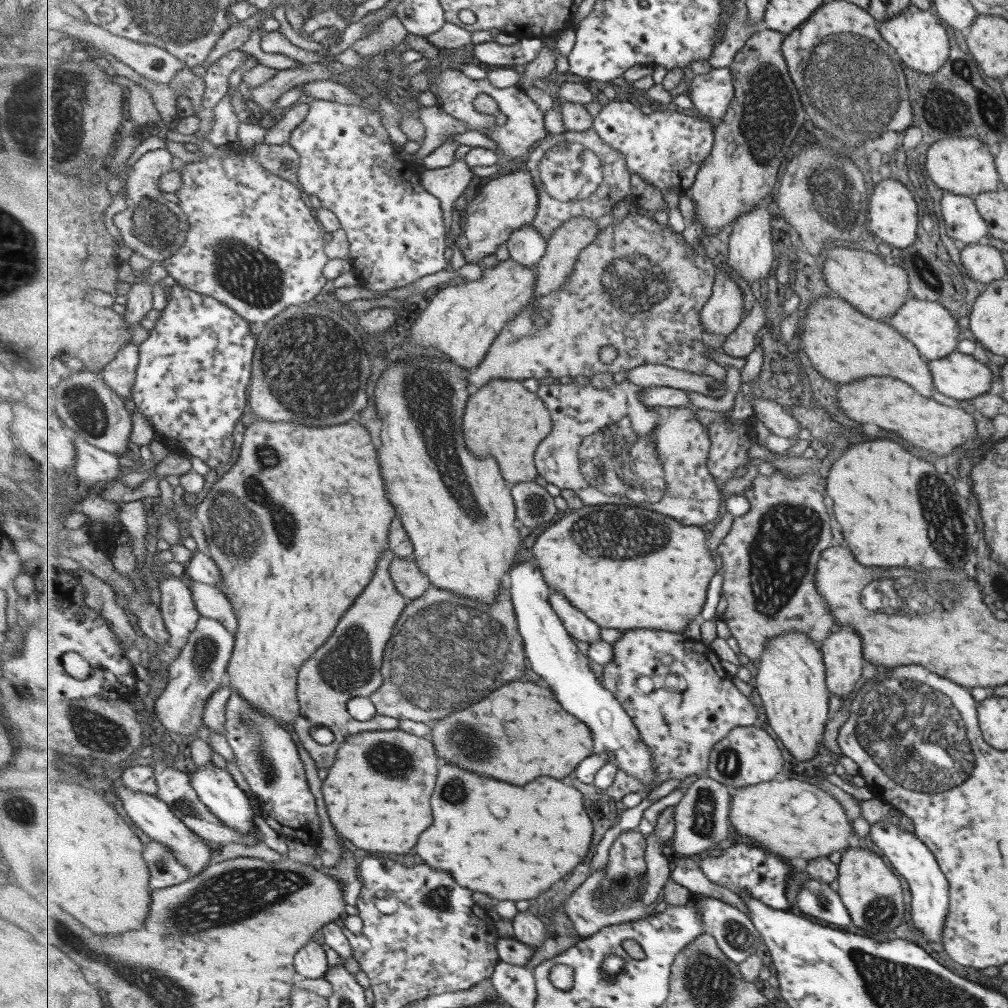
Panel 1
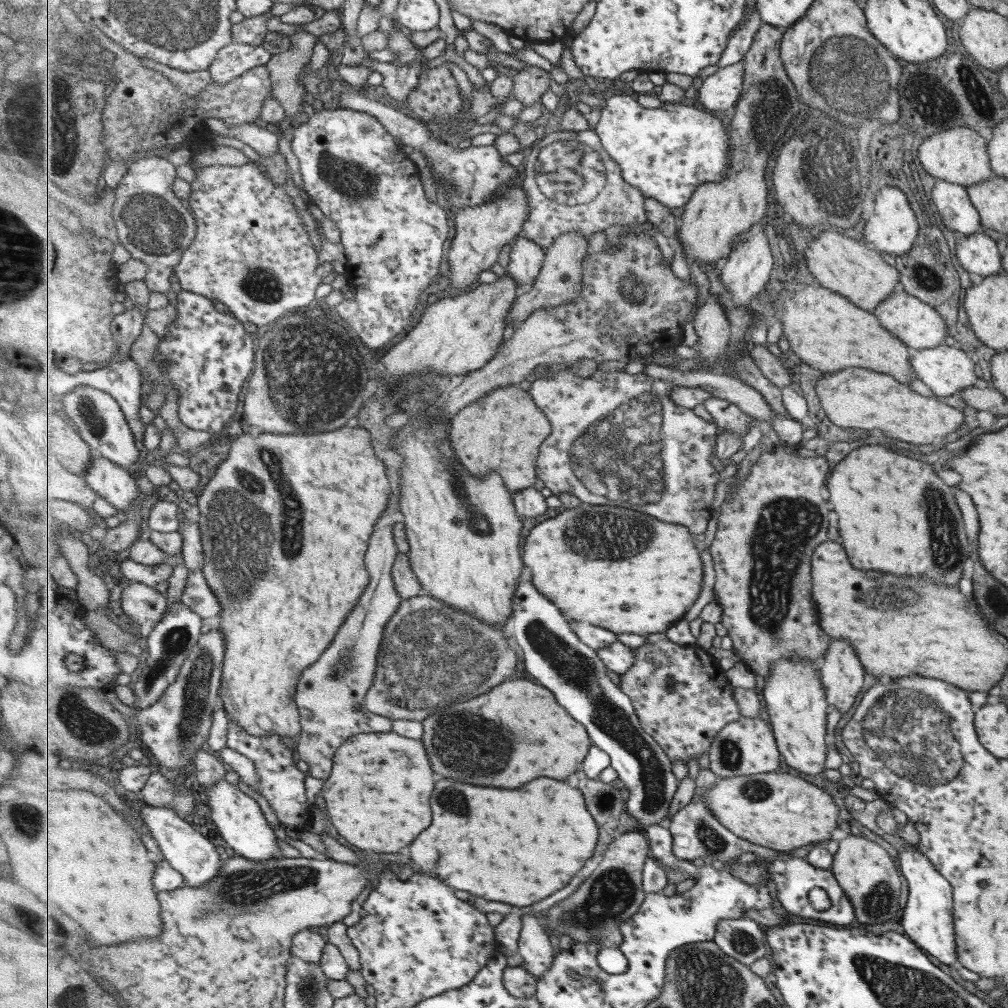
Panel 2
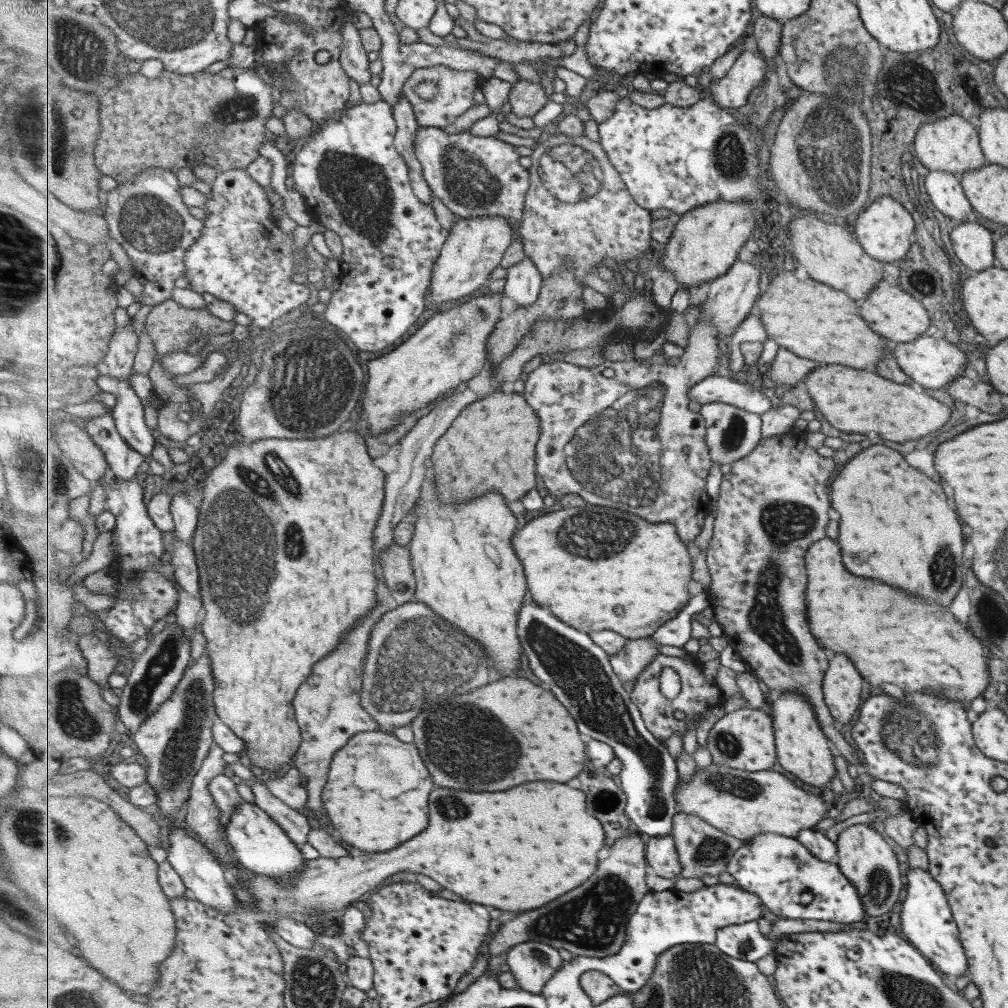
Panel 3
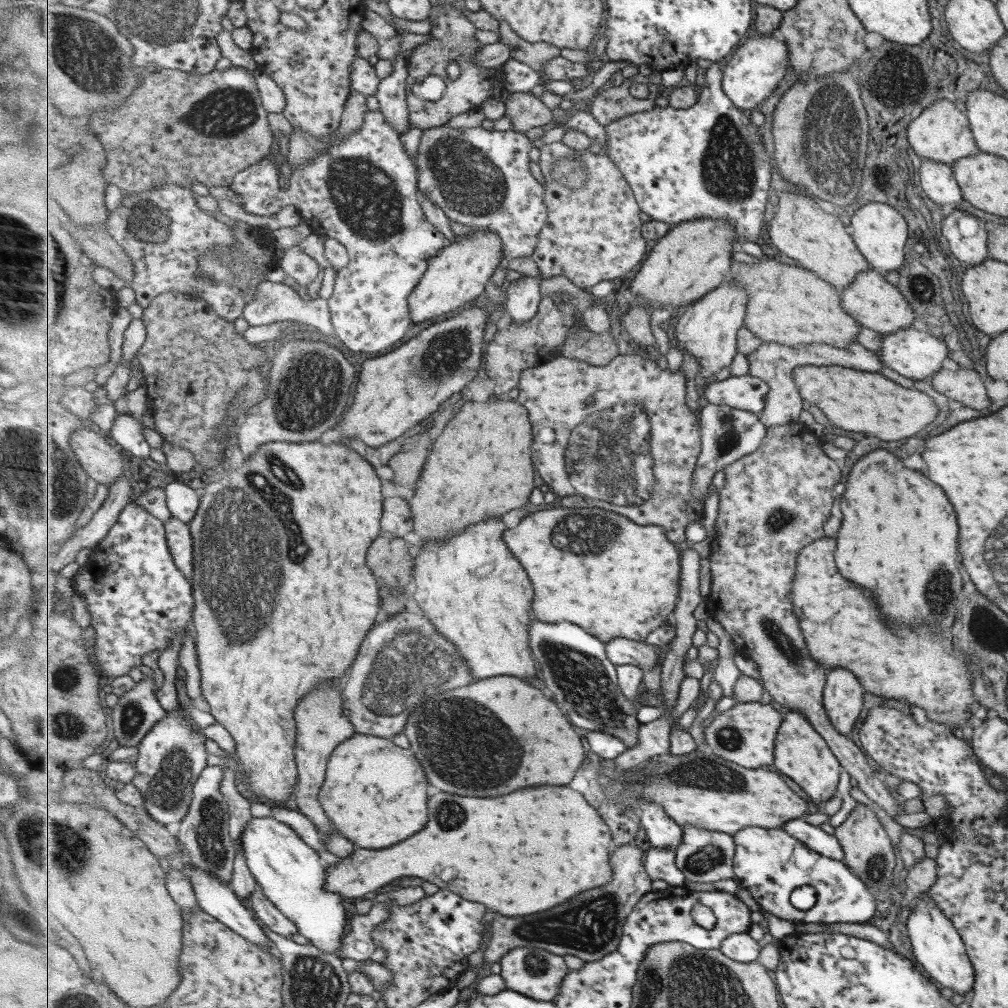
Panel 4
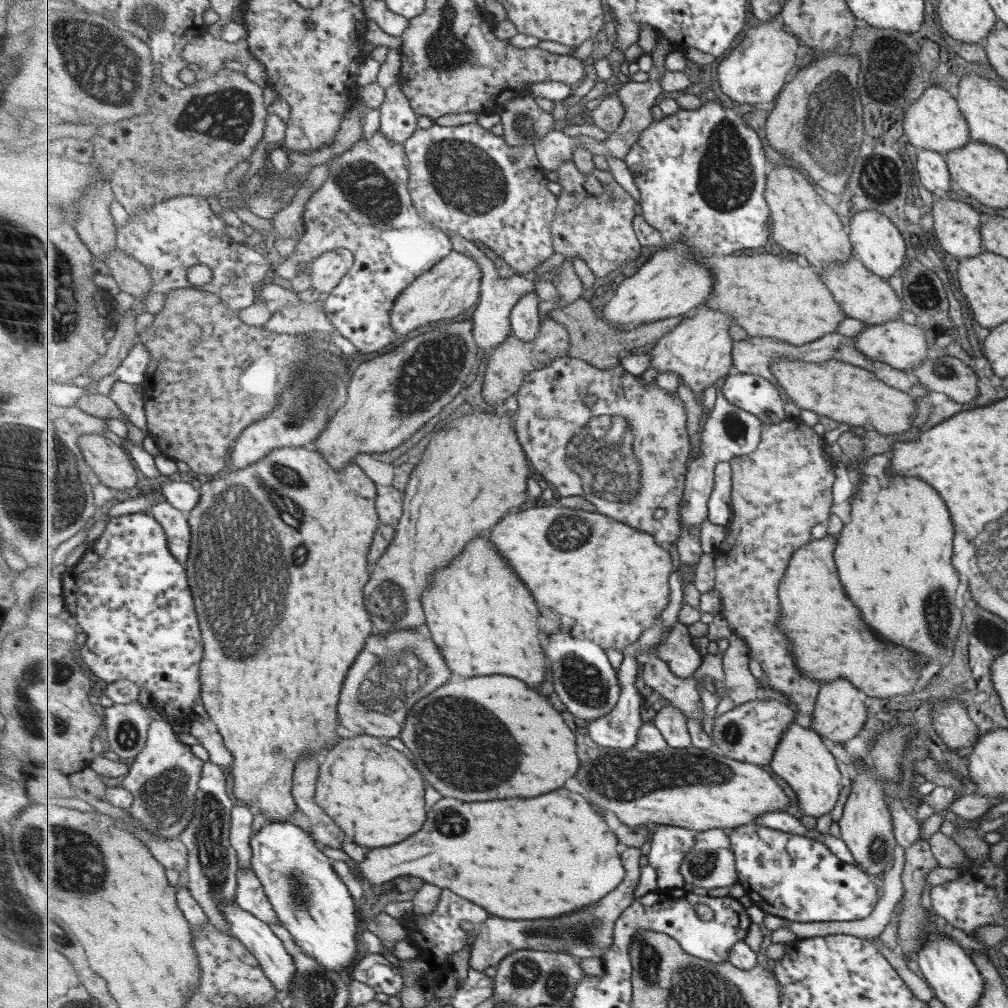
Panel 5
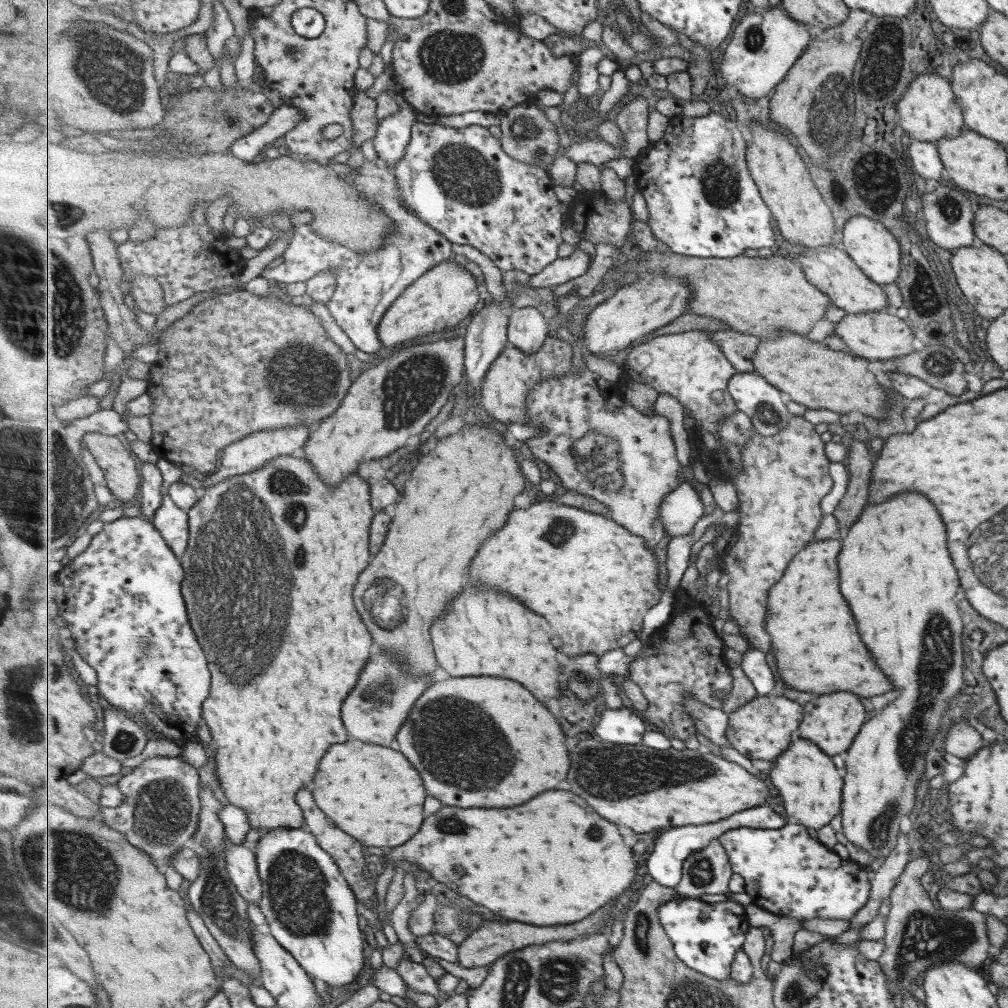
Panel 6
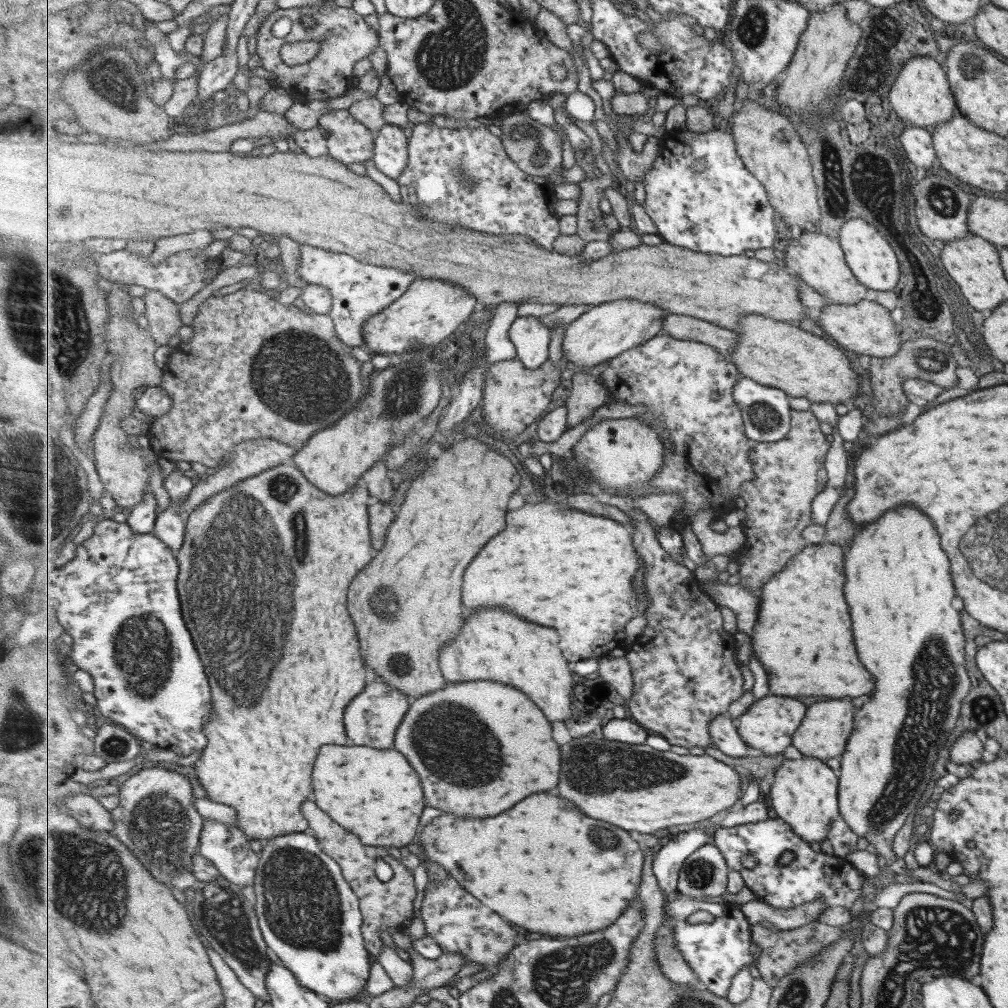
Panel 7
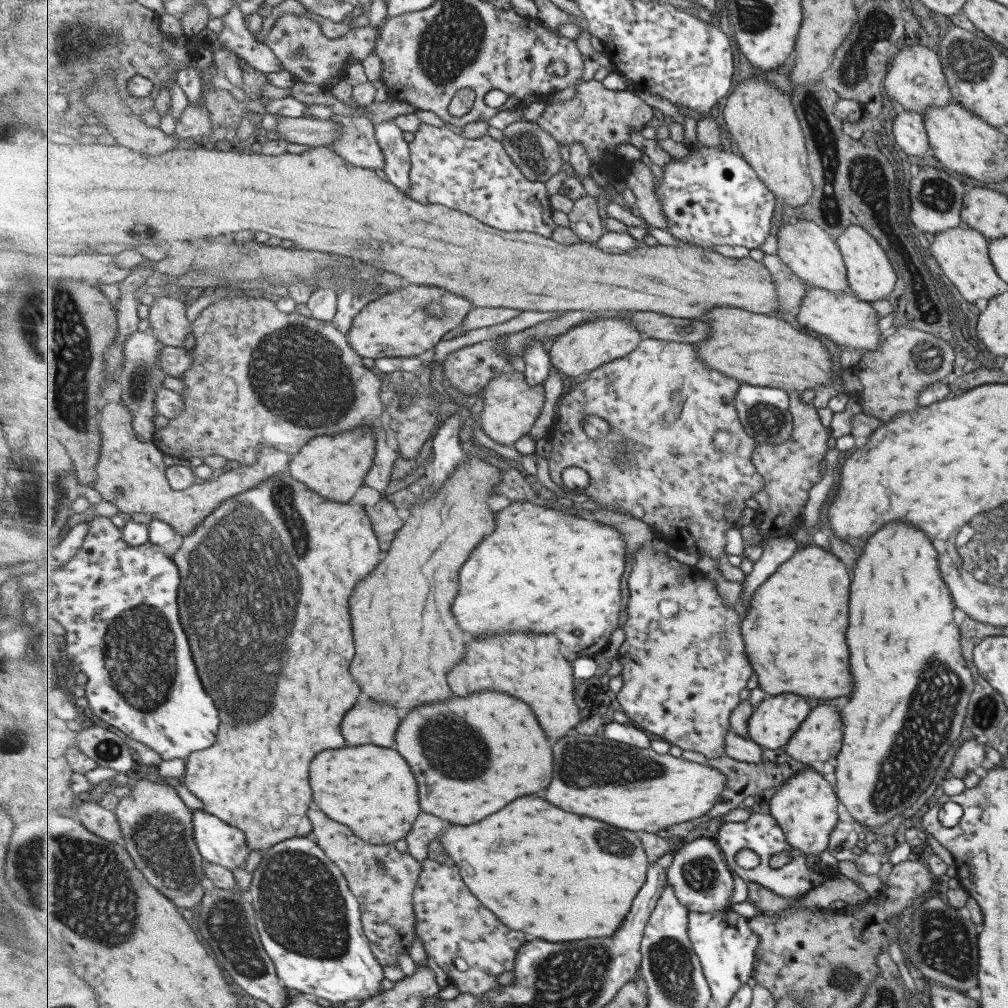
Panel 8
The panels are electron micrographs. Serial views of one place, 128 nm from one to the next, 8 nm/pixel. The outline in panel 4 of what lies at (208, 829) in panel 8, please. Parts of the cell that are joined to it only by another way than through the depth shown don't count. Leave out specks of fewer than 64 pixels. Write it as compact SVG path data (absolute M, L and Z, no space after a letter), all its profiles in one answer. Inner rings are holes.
M261 886L252 894L250 903L260 920L270 926L271 930L285 937L291 937L299 933L295 922L276 907L276 904L264 893Z

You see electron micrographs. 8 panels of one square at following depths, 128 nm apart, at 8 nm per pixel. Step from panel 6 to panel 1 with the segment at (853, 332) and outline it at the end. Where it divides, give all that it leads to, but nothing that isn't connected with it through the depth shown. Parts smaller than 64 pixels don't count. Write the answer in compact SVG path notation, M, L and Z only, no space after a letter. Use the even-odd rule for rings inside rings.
M957 350L943 358L927 362L933 387L943 396L955 400L968 401L988 392L991 380L994 378L986 364Z

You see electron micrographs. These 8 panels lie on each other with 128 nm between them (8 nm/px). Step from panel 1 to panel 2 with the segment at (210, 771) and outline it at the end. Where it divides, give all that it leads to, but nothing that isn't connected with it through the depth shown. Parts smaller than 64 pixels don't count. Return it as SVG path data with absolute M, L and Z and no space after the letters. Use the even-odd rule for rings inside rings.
M223 779L201 791L201 796L210 807L210 818L218 827L220 836L235 855L241 855L255 862L283 858L277 846L277 836L265 820L261 806L251 796L241 792L237 785Z

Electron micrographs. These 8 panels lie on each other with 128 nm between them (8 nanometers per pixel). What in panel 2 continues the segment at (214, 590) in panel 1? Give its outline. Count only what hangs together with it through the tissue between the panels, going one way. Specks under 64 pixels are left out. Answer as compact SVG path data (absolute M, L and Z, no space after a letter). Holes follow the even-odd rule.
M189 569L181 600L201 618L220 618L224 607L213 591L201 569Z

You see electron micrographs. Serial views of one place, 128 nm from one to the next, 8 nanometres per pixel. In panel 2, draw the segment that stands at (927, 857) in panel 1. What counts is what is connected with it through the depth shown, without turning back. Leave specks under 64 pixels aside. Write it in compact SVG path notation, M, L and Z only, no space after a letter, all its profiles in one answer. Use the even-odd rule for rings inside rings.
M908 845L897 851L899 872L908 884L908 895L900 918L900 924L909 940L945 966L957 962L957 949L952 923L952 888L916 845Z

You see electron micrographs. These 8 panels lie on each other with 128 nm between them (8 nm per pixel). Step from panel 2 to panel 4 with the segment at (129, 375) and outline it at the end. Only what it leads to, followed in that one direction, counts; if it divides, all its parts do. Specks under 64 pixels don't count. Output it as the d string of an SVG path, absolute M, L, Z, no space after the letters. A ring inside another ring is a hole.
M119 413L110 433L114 442L123 449L126 455L131 454L143 460L143 462L147 458L153 458L154 451L147 437L144 435L144 428L141 421L133 417L131 413Z

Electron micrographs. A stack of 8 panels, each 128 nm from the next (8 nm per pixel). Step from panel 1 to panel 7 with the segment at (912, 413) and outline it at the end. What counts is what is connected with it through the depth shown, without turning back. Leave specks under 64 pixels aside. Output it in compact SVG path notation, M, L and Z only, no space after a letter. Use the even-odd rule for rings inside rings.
M759 314L742 316L740 327L735 332L740 336L740 343L728 359L738 366L741 376L780 388L789 397L807 398L810 403L828 402L834 406L857 396L857 372L842 350L822 337L802 330L797 324Z

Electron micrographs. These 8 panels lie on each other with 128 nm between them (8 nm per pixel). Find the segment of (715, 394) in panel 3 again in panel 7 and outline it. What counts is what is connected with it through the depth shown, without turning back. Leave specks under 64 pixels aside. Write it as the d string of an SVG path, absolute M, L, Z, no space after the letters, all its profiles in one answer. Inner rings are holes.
M741 376L734 387L734 396L742 410L747 435L753 443L780 441L792 430L792 409L789 406L788 393L784 390Z

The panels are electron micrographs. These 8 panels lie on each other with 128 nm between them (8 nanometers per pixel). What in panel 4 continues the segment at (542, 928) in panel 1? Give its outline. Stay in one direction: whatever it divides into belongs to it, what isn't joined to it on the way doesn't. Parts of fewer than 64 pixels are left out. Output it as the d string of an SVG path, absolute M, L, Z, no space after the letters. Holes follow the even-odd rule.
M517 948L511 950L501 961L500 975L507 983L507 989L520 992L526 997L543 1002L555 1002L563 988L563 982L568 978L569 966L563 956L557 956L549 950L541 948Z

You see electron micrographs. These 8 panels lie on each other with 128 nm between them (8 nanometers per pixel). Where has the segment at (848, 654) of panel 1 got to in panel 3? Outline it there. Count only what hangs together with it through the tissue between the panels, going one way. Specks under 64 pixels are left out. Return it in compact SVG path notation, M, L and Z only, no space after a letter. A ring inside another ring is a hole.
M835 654L833 660L829 660L823 689L825 704L836 725L845 724L860 708L861 678L855 666L843 654Z

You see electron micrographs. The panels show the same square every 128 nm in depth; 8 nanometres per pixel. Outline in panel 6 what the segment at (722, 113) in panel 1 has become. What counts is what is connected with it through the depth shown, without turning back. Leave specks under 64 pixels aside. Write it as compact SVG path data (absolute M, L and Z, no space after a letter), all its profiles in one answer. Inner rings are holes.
M781 6L756 9L737 21L737 27L723 54L721 73L726 76L726 84L736 87L743 96L766 103L792 67L796 66L796 62L804 56L809 40L807 26Z

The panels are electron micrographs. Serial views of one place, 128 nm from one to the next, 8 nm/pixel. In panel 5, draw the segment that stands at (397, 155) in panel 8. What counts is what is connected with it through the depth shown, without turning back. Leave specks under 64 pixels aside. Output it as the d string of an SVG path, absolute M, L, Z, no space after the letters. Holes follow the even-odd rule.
M400 80L386 89L386 99L380 112L380 130L395 144L404 144L418 130L418 114L403 92Z

